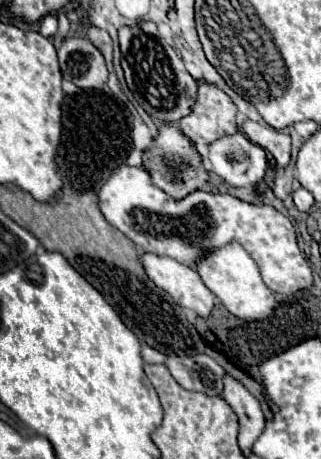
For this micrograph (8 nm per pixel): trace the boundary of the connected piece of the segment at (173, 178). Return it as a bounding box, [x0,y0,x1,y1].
[144,125,208,199]

